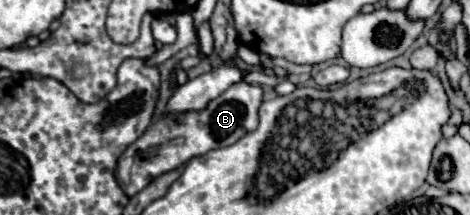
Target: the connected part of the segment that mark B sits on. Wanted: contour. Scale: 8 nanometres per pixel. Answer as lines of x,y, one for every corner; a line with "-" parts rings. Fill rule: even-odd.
240,82
230,86
218,98
210,100
202,110
188,110
182,114
168,112
164,116
154,118
154,122
144,130
144,134
136,142
132,142
118,158
118,184
128,196
134,196
144,190
154,178
184,166
190,158
238,142
242,136
246,136
258,126
258,108
262,104
262,98
262,86
-
178,140
182,142
178,144

